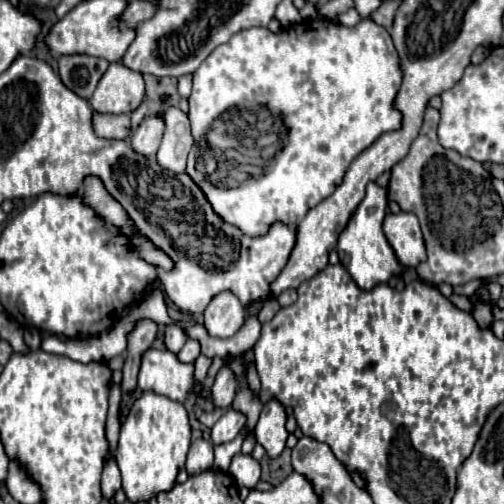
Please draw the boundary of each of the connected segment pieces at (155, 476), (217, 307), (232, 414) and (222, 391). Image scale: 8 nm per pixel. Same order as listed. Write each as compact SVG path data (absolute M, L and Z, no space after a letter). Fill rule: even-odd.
M151 390L143 392L133 402L127 420L121 426L119 446L115 454L127 498L139 502L149 500L161 490L169 490L175 484L179 468L185 466L189 440L191 440L191 426L185 406Z
M231 292L217 294L205 310L205 328L211 336L231 338L245 322L245 308Z
M229 408L219 418L219 422L211 428L211 440L213 440L213 444L221 444L221 442L233 440L239 434L239 430L243 430L245 424L247 424L247 418L243 418L243 412L235 410L235 408Z
M223 366L217 376L215 376L215 382L213 382L213 388L211 388L211 402L219 408L229 408L233 398L235 398L235 392L237 392L237 374L229 368L229 366Z

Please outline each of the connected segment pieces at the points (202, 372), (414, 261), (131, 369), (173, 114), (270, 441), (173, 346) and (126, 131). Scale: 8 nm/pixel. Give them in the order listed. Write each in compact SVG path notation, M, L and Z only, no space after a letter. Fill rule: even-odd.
M199 356L197 360L195 360L195 378L199 380L199 382L203 382L205 380L205 376L207 376L207 370L211 368L211 358L207 358L207 356Z
M411 212L387 214L383 222L383 230L401 266L415 268L419 262L427 258L423 234L415 214Z
M141 320L137 328L129 336L129 346L127 346L127 356L125 356L125 366L123 366L123 382L121 382L121 394L131 394L137 388L137 372L139 372L139 362L141 354L151 348L151 344L157 338L157 324L153 320Z
M177 106L167 108L165 110L165 126L167 128L165 128L159 152L157 152L157 162L175 174L185 172L187 154L195 142L191 138L189 116Z
M271 398L267 404L263 404L261 416L255 426L255 438L269 456L279 456L285 448L287 436L289 434L285 430L285 408L277 398Z
M167 326L167 330L165 330L165 346L167 346L167 350L177 354L185 346L185 342L187 342L187 334L179 326Z
M95 112L93 126L101 138L125 140L131 136L131 118L127 114L113 116L113 114L97 114Z

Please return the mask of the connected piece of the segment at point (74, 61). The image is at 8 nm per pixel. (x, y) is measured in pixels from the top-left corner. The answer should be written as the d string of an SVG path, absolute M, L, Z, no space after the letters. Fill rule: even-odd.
M87 54L59 56L59 76L61 82L79 94L81 98L91 98L97 82L105 74L109 62L103 58L91 58Z

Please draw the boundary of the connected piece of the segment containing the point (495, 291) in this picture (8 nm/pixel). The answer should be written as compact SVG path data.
M483 280L473 296L469 300L473 302L473 318L477 320L479 328L491 328L493 324L493 306L497 304L501 296L501 286L491 280Z

